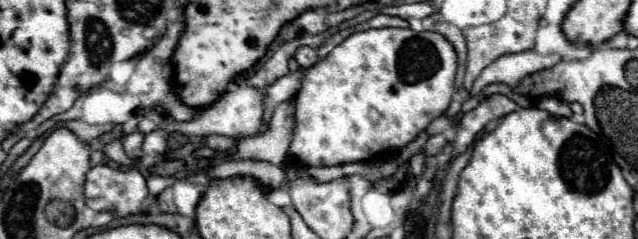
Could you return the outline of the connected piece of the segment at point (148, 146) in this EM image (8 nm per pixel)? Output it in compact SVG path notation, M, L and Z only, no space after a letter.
M148 133L144 137L144 143L142 143L142 153L148 155L148 157L158 157L158 155L164 155L166 151L166 137L158 135L158 133Z

